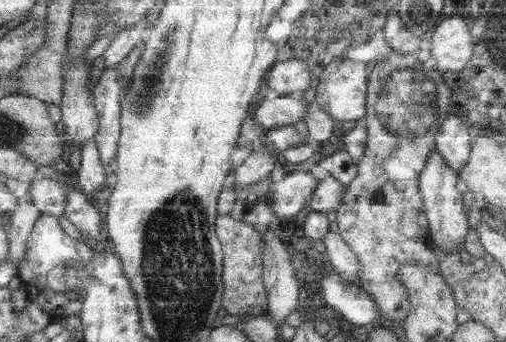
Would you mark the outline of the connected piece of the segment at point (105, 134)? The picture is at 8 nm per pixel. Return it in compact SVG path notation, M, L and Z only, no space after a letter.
M117 68L105 69L100 82L94 88L96 108L101 114L100 132L96 137L103 164L107 168L108 184L112 188L115 182L116 169L111 167L118 156L122 136L122 109L124 89L119 83Z

